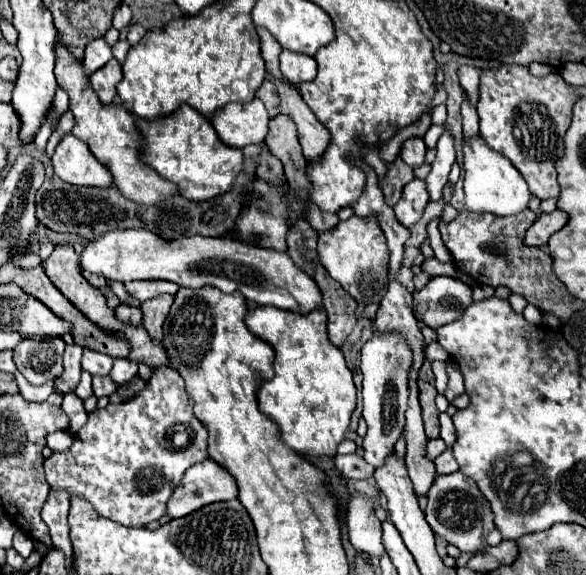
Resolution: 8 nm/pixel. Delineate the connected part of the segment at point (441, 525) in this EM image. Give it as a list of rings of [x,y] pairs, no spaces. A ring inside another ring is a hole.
[[[459,471],[451,475],[437,475],[427,497],[429,503],[425,509],[425,519],[435,535],[443,537],[447,543],[459,547],[465,553],[477,553],[485,547],[485,535],[489,529],[483,527],[483,517],[491,513],[491,507],[473,483],[473,479],[461,475]]]

